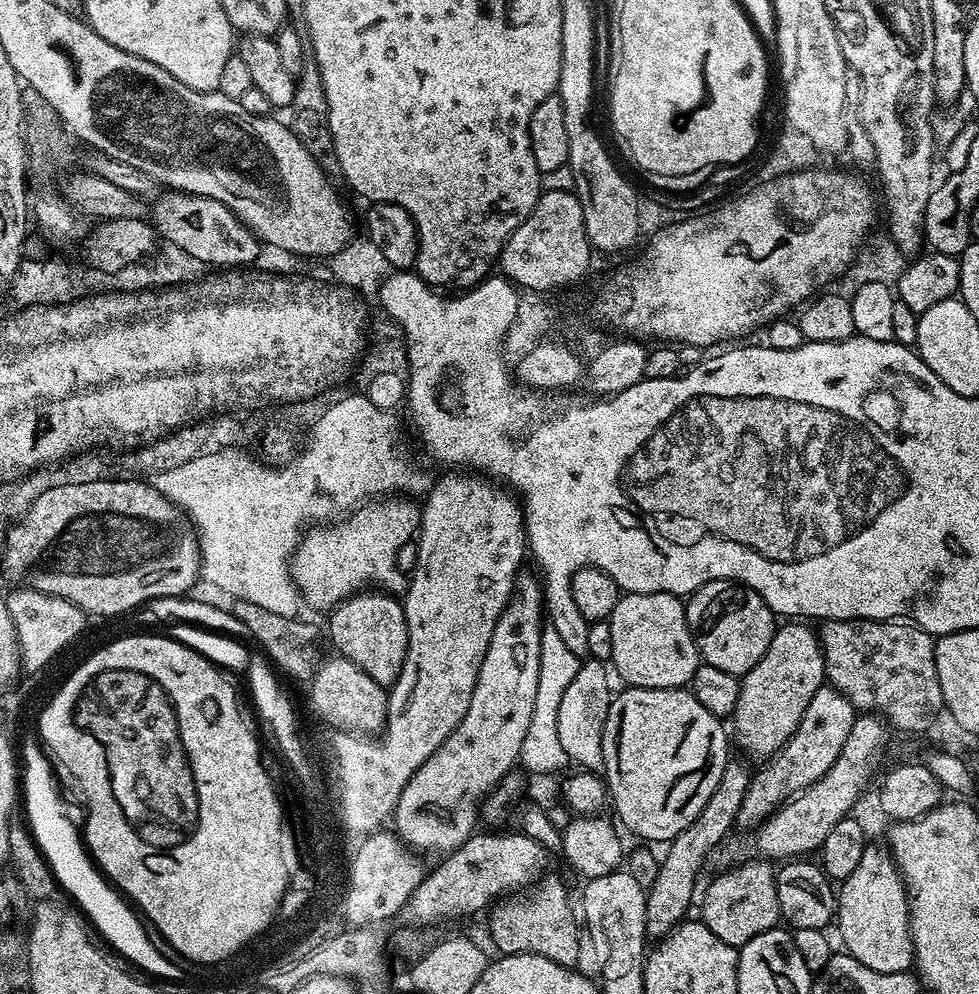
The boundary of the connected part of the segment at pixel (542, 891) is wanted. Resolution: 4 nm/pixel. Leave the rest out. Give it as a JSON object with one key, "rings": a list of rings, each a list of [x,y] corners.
{"rings":[[[545,874],[535,884],[531,885],[531,892],[532,896],[524,896],[528,894],[513,895],[511,898],[500,902],[505,902],[505,904],[497,903],[491,909],[493,912],[492,917],[488,920],[488,932],[492,935],[492,944],[497,948],[497,953],[505,956],[538,954],[542,958],[550,958],[550,962],[558,962],[567,968],[576,968],[580,960],[580,936],[582,940],[582,932],[580,928],[580,932],[576,929],[576,918],[578,922],[578,916],[576,912],[575,914],[572,913],[572,904],[568,901],[568,892],[564,889],[563,882],[556,876]]]}

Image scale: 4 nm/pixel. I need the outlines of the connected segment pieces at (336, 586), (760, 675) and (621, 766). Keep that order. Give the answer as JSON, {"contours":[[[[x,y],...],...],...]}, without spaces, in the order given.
{"contours":[[[[377,498],[361,504],[347,518],[331,526],[309,527],[301,535],[300,543],[291,557],[292,580],[299,592],[299,599],[312,608],[331,610],[337,604],[341,604],[347,596],[353,596],[354,593],[372,585],[389,594],[403,593],[410,576],[406,568],[404,572],[403,566],[396,563],[400,560],[400,548],[413,543],[422,515],[421,509],[415,508],[411,503],[415,504],[408,498]]],[[[804,622],[781,623],[774,638],[770,638],[770,646],[766,646],[766,654],[740,681],[738,706],[730,717],[731,731],[735,747],[737,744],[742,751],[757,756],[757,761],[767,760],[791,738],[798,730],[798,722],[802,722],[802,714],[806,714],[806,706],[810,706],[810,698],[825,687],[820,637],[807,626]]],[[[631,686],[623,689],[611,697],[608,705],[608,713],[606,714],[604,729],[601,730],[602,738],[602,758],[604,759],[604,768],[602,771],[603,779],[606,781],[606,792],[610,797],[610,804],[616,807],[615,819],[621,825],[625,824],[630,831],[636,836],[641,836],[641,841],[652,842],[648,840],[664,840],[670,842],[678,834],[682,834],[682,830],[686,830],[686,826],[690,826],[690,822],[694,822],[694,818],[698,818],[698,814],[702,814],[702,806],[706,806],[706,801],[710,799],[710,794],[714,794],[714,786],[718,786],[718,782],[722,778],[722,770],[728,765],[730,753],[728,753],[728,744],[730,748],[730,736],[722,725],[721,717],[710,714],[710,710],[706,710],[706,706],[702,706],[702,702],[698,702],[698,698],[694,698],[694,694],[687,687],[683,688],[633,688]]]]}

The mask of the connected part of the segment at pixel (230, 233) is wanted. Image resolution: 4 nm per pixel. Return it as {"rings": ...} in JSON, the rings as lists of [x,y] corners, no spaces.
{"rings":[[[168,190],[159,200],[160,205],[156,208],[156,220],[154,219],[159,239],[178,246],[186,254],[200,260],[204,266],[248,266],[262,251],[262,245],[255,234],[230,209],[220,202],[214,202],[214,198]]]}

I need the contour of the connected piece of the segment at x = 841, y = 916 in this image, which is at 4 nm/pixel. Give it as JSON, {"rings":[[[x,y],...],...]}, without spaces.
{"rings":[[[869,843],[868,849],[862,854],[854,874],[846,878],[838,888],[835,923],[840,923],[840,940],[844,943],[843,951],[854,957],[862,966],[870,966],[870,970],[878,970],[882,974],[906,972],[913,967],[912,927],[908,917],[908,889],[904,886],[896,861],[887,847]]]}

